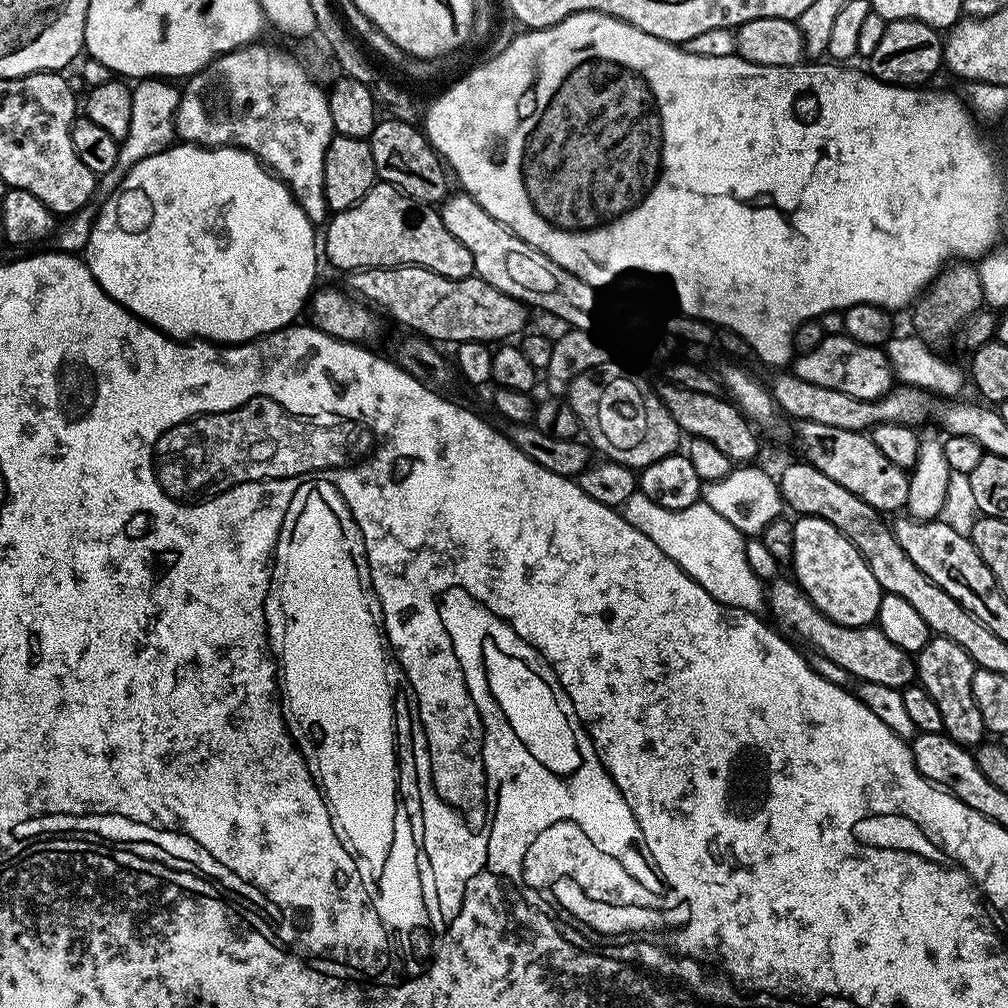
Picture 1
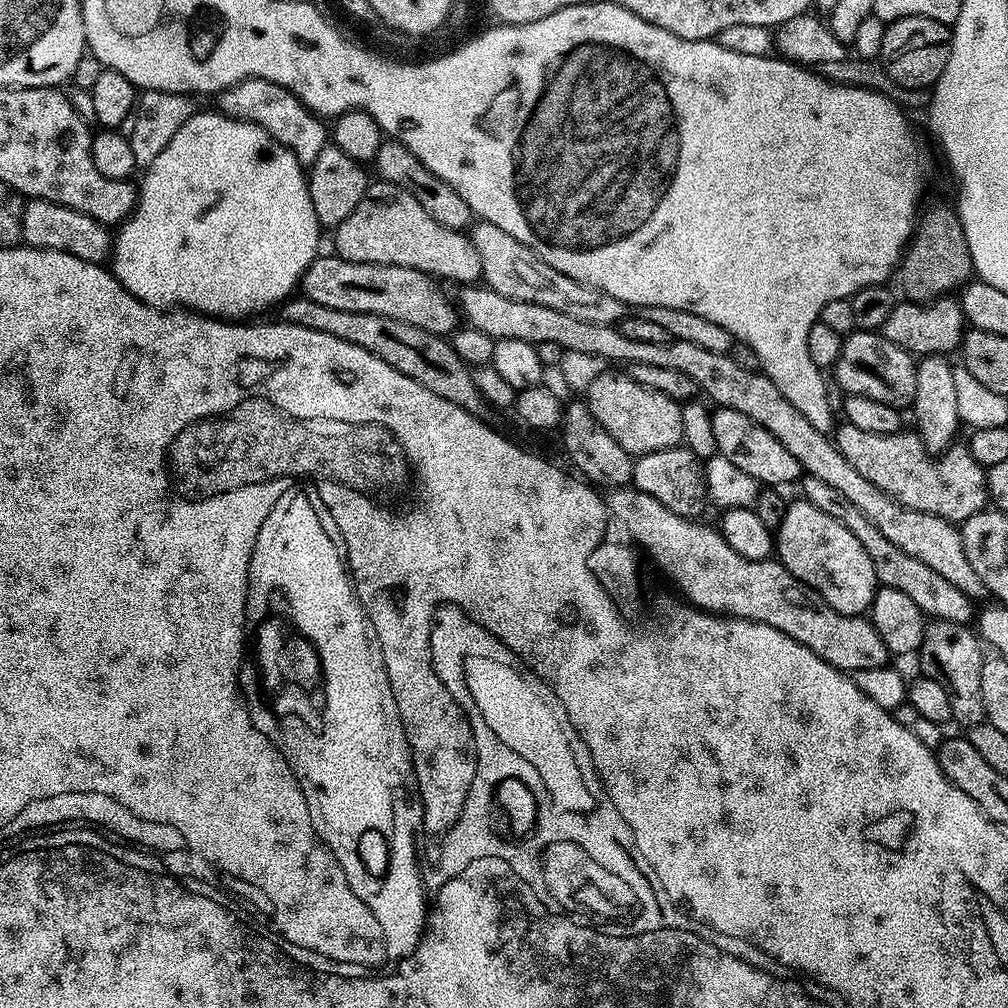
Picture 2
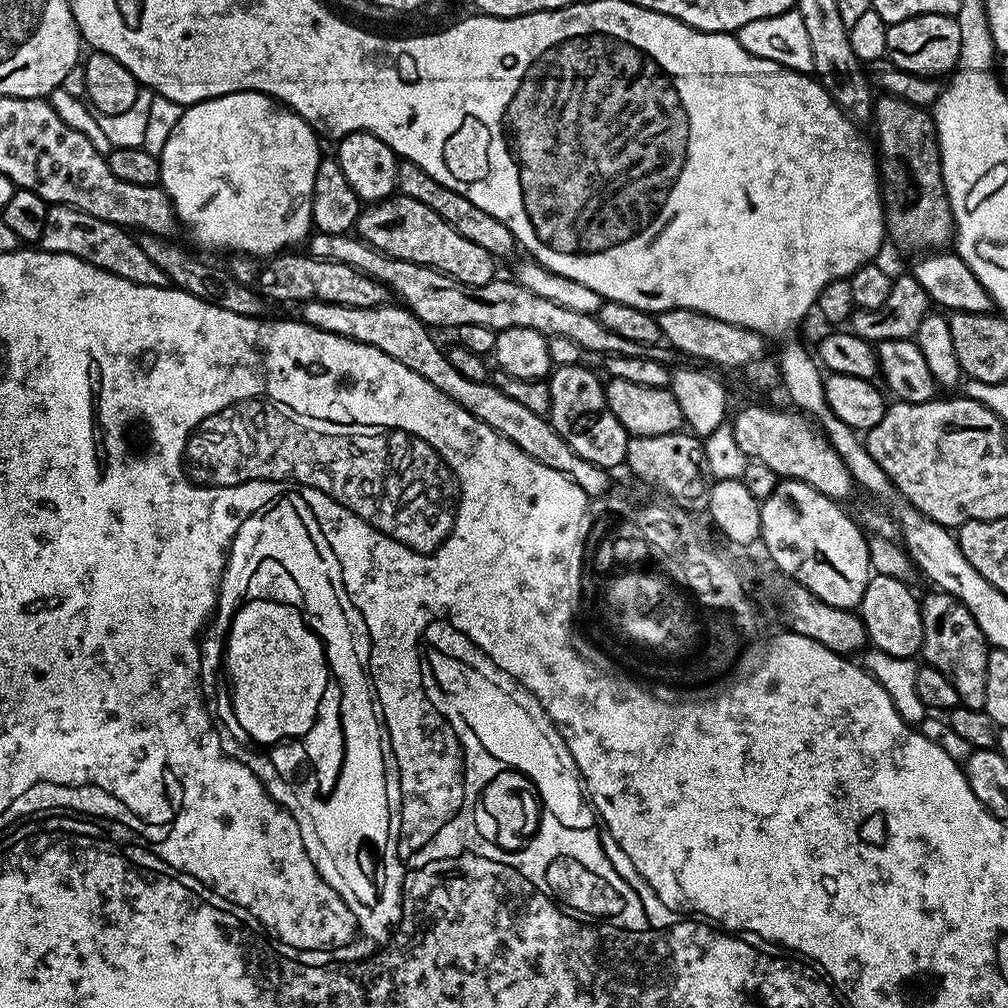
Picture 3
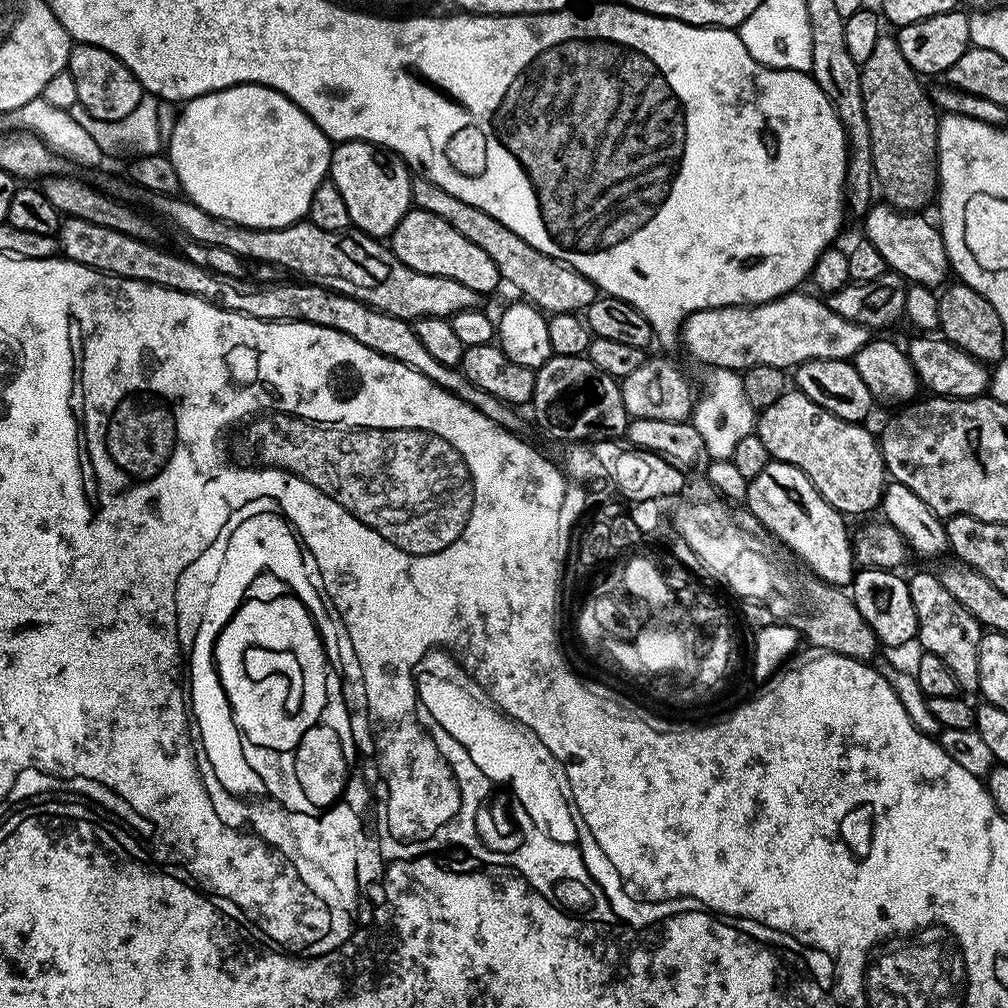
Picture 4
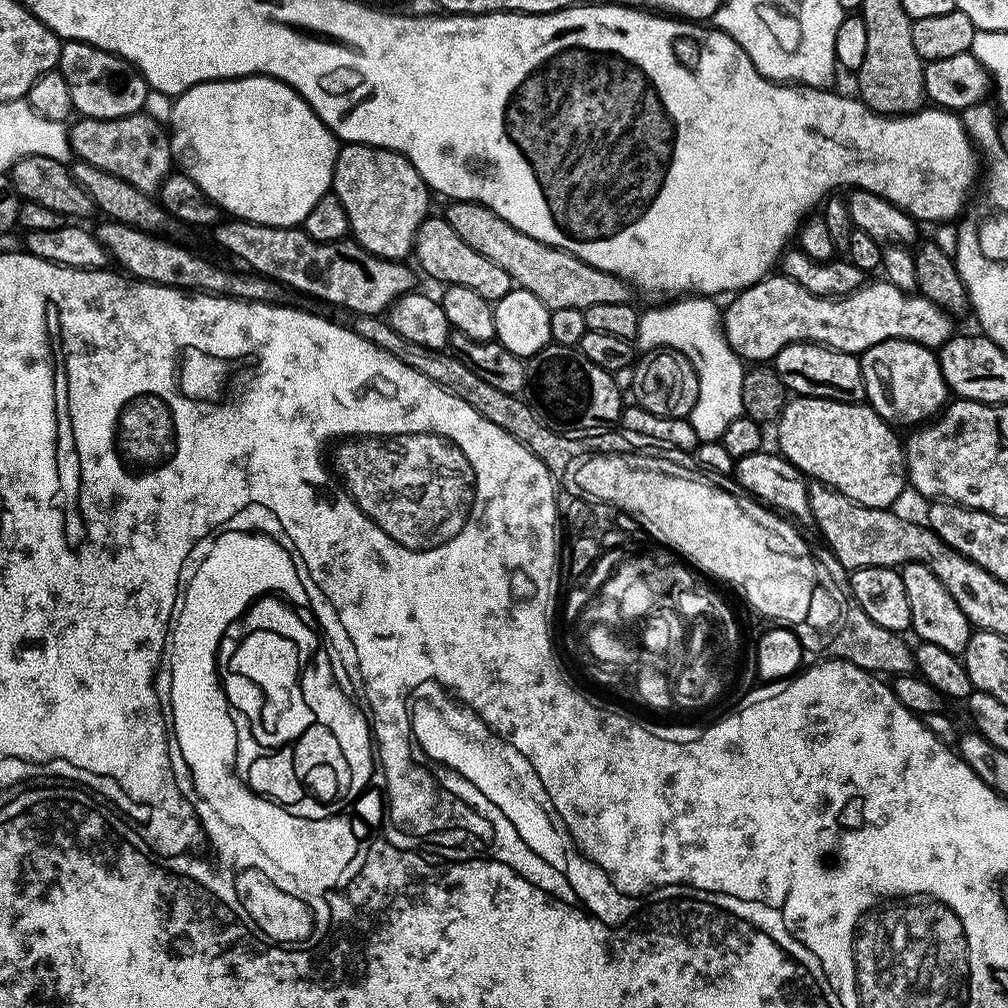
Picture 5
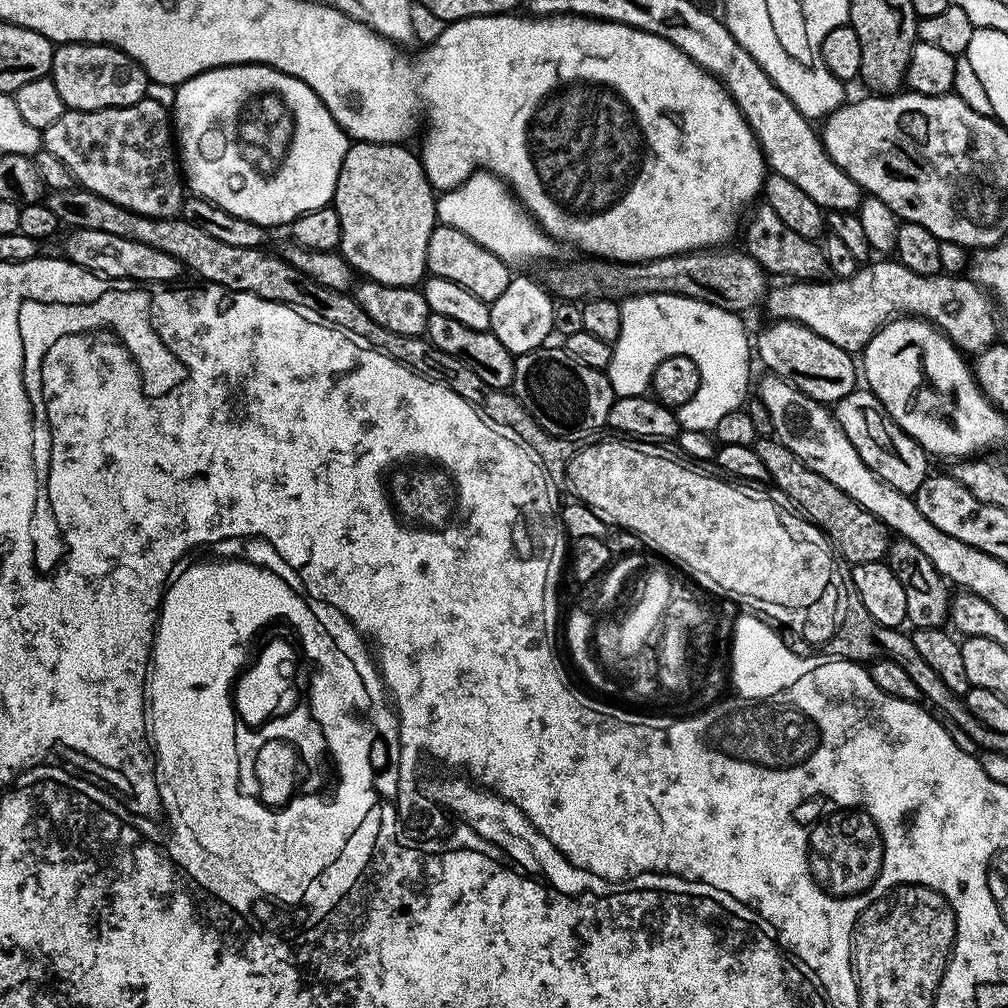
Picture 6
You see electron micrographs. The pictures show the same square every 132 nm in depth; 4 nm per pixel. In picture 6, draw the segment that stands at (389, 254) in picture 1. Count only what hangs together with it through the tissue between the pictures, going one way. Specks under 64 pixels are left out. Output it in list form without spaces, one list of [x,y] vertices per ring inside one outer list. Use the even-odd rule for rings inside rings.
[[[437,223],[430,234],[426,262],[431,275],[446,278],[446,282],[458,282],[458,286],[470,290],[470,294],[489,302],[497,300],[506,291],[514,275],[507,260],[498,258],[498,254],[486,250],[486,246],[474,242],[470,234],[462,234],[462,230],[454,230],[454,226],[449,224]]]

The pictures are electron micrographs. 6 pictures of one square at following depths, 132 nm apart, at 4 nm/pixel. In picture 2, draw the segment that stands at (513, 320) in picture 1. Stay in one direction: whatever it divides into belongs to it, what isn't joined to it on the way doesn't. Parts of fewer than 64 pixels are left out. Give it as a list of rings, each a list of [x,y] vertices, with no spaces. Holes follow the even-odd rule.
[[[335,254],[324,255],[317,255],[298,285],[299,291],[314,298],[314,302],[322,302],[322,306],[330,306],[334,310],[398,318],[398,322],[410,322],[410,326],[430,330],[430,334],[442,337],[457,331],[457,305],[448,301],[447,294],[439,288],[441,285],[427,272],[393,264],[350,262]]]

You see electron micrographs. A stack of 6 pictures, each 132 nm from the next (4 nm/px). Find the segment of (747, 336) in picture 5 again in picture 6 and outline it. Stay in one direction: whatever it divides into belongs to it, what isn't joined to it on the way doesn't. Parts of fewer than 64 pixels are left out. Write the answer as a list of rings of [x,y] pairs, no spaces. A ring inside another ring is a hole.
[[[895,258],[874,260],[857,267],[853,276],[833,279],[833,284],[784,282],[781,283],[784,284],[781,288],[773,287],[766,296],[769,317],[795,320],[814,330],[814,334],[822,334],[826,342],[834,342],[834,346],[853,354],[863,350],[877,330],[893,318],[928,321],[939,328],[948,337],[948,341],[964,354],[985,352],[989,346],[997,343],[997,309],[989,293],[975,280],[964,274],[914,274],[914,270],[906,270],[906,266],[902,266]]]

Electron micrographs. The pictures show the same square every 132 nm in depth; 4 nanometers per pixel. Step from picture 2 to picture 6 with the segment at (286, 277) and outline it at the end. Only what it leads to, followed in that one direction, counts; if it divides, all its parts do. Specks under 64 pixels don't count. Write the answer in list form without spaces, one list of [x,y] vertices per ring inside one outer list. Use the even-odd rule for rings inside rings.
[[[231,64],[221,68],[211,68],[194,78],[185,80],[175,91],[176,100],[170,107],[170,116],[174,121],[174,136],[178,141],[178,160],[182,165],[183,179],[195,195],[222,206],[222,210],[238,218],[246,218],[250,222],[258,222],[265,226],[273,226],[272,224],[288,226],[302,214],[310,210],[327,208],[332,204],[332,195],[338,182],[338,170],[342,170],[342,158],[346,158],[350,137],[340,129],[338,122],[334,122],[322,98],[318,98],[318,94],[314,94],[314,90],[306,86],[306,82],[277,68],[271,68],[269,64]]]

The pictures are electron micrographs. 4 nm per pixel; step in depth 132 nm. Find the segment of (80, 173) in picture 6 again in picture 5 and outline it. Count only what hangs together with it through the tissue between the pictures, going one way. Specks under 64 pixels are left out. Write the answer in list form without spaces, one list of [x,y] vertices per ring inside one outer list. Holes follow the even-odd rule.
[[[143,111],[109,120],[77,119],[68,128],[68,140],[76,160],[85,160],[149,194],[159,193],[162,182],[174,168],[169,129]]]

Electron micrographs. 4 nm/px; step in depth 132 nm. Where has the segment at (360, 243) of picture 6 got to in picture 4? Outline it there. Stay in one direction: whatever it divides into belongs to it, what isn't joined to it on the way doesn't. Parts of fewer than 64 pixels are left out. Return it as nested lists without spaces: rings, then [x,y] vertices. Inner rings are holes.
[[[342,140],[332,149],[328,176],[338,186],[350,213],[352,228],[368,236],[391,237],[402,218],[413,207],[413,173],[394,152],[369,140]]]

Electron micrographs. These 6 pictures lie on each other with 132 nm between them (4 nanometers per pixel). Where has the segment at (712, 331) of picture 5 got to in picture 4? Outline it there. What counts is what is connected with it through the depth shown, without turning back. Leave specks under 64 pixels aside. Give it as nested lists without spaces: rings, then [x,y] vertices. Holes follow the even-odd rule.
[[[713,368],[707,374],[709,376],[704,384],[704,397],[695,401],[692,423],[698,434],[702,434],[702,442],[706,442],[706,450],[713,461],[731,461],[734,450],[738,448],[738,442],[753,435],[758,412],[747,401],[741,373],[725,368]]]

